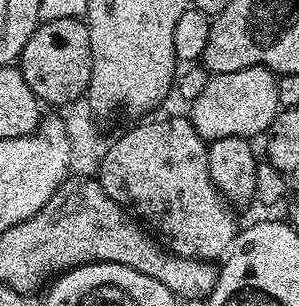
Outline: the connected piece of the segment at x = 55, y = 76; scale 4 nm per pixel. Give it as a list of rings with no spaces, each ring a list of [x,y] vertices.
[[[73,16],[41,21],[32,38],[28,38],[28,46],[24,46],[20,67],[24,82],[32,86],[32,94],[36,94],[43,105],[70,104],[78,99],[81,101],[92,78],[90,27],[86,25],[85,19]]]

